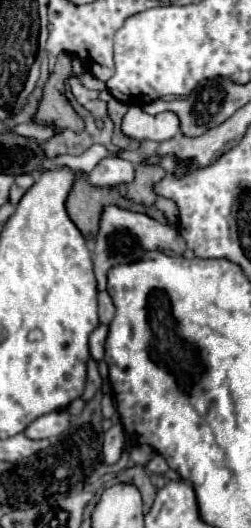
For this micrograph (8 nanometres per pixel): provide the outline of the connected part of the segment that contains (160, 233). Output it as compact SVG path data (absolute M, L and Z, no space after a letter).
M105 206L105 212L101 212L101 224L99 232L95 236L95 278L99 284L99 290L105 290L107 286L107 272L117 266L117 264L131 264L141 260L141 256L149 250L165 250L165 252L175 252L183 254L185 252L185 242L179 236L179 232L171 226L165 226L147 214L131 212L119 206Z

